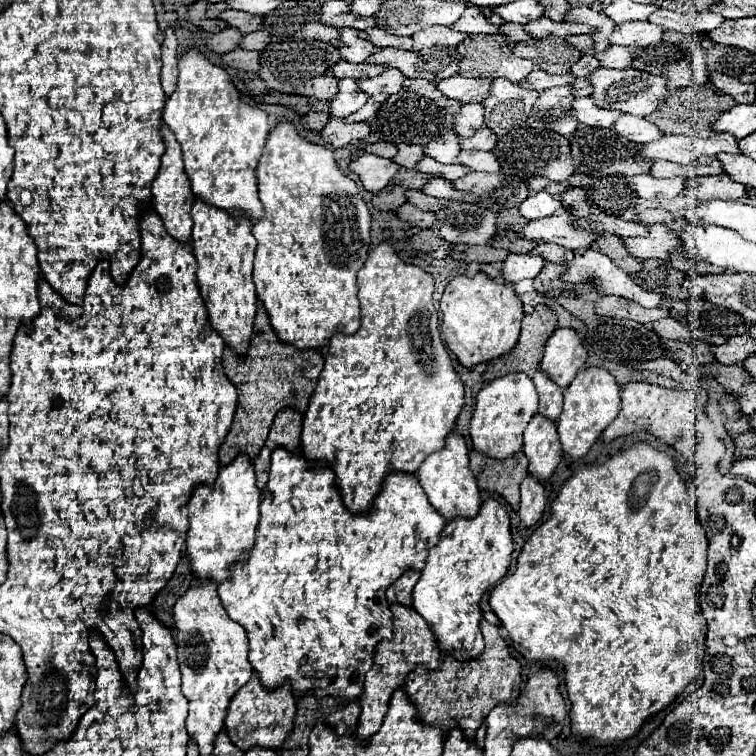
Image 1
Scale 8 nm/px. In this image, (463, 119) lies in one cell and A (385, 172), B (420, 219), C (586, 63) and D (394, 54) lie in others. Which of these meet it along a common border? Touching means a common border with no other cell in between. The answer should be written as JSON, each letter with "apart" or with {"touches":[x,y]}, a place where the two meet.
{"A":"apart","B":"apart","C":"apart","D":"apart"}

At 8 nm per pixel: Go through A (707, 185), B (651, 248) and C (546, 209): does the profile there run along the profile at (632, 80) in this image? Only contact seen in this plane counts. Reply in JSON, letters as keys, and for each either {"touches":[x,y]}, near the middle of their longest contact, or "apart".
{"A":"apart","B":"apart","C":"apart"}

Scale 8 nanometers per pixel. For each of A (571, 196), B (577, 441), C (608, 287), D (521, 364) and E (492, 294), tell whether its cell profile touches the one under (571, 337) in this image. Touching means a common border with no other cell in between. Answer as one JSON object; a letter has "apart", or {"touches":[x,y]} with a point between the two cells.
{"A":"apart","B":{"touches":[575,376]},"C":"apart","D":{"touches":[544,346]},"E":"apart"}

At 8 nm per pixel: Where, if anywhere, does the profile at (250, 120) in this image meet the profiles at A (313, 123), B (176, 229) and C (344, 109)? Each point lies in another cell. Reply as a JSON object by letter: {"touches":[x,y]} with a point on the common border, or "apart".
{"A":"apart","B":{"touches":[181,157]},"C":"apart"}

